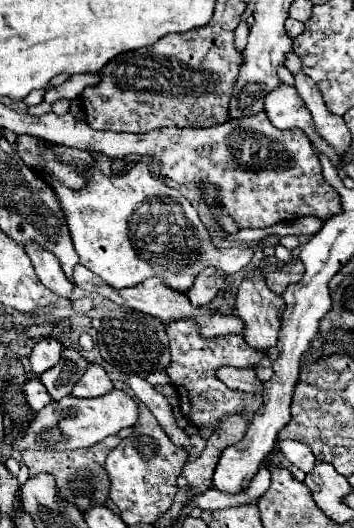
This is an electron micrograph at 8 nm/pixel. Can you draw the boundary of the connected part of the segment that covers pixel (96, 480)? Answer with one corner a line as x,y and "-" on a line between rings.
107,436
95,446
81,448
81,450
65,450
65,452
37,452
37,450
25,450
21,452
21,462
29,468
29,478
37,476
41,472
55,476
57,482
57,496
75,508
79,512
85,512
89,506
103,504
109,498
109,476
105,470
105,458
109,452
121,442
119,436

